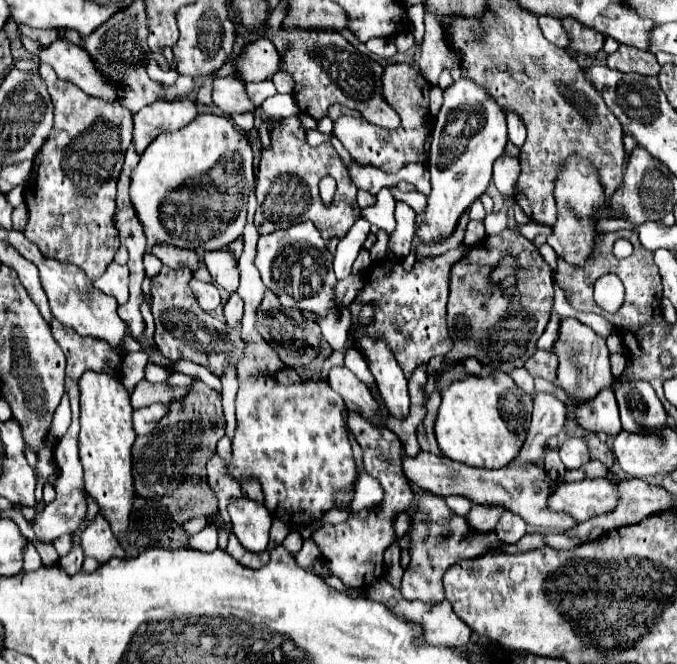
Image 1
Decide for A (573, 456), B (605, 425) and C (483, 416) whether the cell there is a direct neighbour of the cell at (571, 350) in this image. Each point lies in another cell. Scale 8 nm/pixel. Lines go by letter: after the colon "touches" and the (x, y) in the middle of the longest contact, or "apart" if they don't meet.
A: apart
B: touches (591, 398)
C: apart

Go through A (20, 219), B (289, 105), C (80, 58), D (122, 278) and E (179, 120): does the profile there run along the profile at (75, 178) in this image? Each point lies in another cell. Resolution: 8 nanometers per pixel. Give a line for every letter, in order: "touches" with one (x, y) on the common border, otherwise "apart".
A: touches (27, 216)
B: apart
C: touches (75, 84)
D: touches (103, 272)
E: touches (132, 129)

